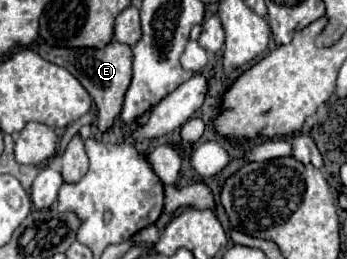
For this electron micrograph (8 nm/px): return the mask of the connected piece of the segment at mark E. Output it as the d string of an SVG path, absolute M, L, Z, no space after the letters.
M111 40L105 48L97 50L97 48L59 48L59 46L49 46L45 42L37 44L37 54L57 66L67 68L81 84L83 88L91 94L91 98L97 104L97 124L99 130L105 132L113 120L119 116L121 112L121 104L123 104L123 96L129 88L129 80L131 80L131 48L127 44L119 44L117 40Z

